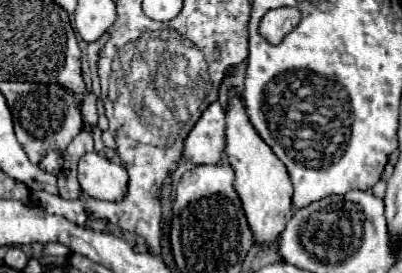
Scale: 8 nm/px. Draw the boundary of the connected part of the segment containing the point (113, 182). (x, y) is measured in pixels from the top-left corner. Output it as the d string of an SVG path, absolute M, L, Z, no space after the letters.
M85 153L79 159L79 185L85 195L103 201L123 201L127 193L127 169L111 163L97 153Z

